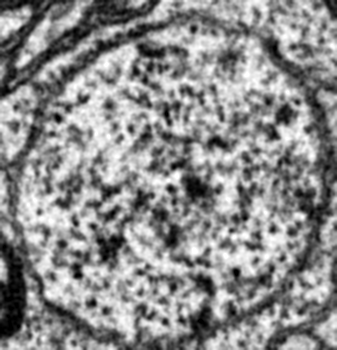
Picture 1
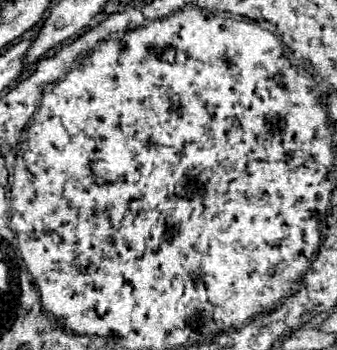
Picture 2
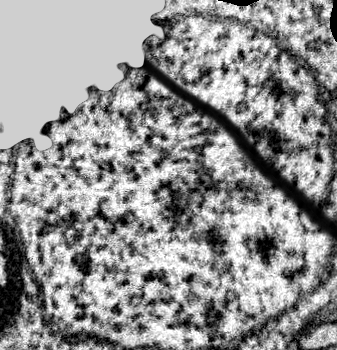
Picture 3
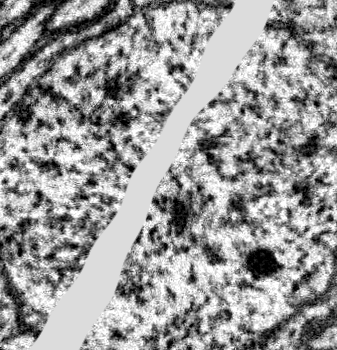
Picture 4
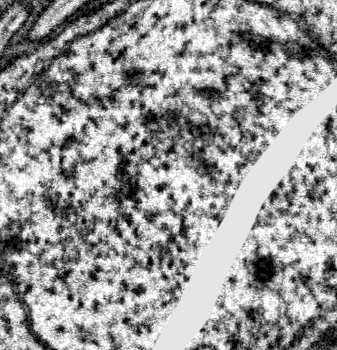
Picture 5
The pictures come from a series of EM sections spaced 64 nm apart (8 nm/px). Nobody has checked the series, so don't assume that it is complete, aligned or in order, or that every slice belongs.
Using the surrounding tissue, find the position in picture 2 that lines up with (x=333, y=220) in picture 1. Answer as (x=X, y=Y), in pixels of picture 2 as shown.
(x=334, y=216)

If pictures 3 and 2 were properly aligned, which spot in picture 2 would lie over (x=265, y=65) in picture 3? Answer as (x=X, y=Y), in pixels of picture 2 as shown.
(x=273, y=59)

